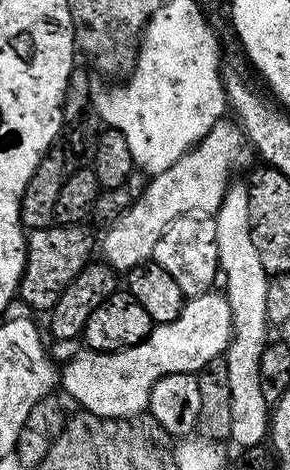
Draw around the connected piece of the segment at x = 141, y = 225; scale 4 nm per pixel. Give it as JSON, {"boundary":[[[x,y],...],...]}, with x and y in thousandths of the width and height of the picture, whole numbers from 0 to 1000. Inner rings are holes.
{"boundary":[[[766,249],[641,330],[590,351],[590,360],[562,360],[562,368],[524,374],[483,419],[366,489],[376,494],[362,511],[341,517],[341,534],[362,540],[352,543],[359,557],[407,581],[441,579],[462,555],[524,553],[528,519],[548,513],[559,489],[590,479],[590,470],[669,453],[731,460],[790,400],[790,362],[824,353],[855,330],[866,321],[828,270]]]}

